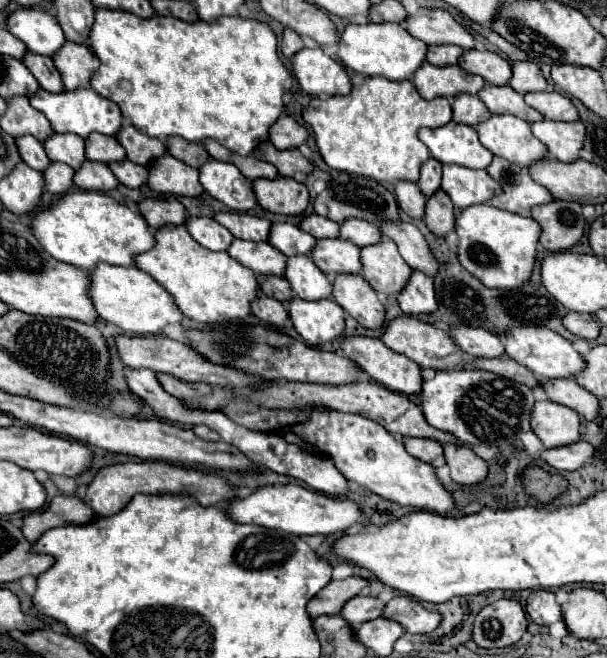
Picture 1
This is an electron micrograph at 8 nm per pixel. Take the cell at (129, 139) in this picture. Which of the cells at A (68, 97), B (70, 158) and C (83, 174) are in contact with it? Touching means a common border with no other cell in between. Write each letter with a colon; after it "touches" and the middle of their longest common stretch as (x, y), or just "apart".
A: touches (119, 129)
B: apart
C: apart

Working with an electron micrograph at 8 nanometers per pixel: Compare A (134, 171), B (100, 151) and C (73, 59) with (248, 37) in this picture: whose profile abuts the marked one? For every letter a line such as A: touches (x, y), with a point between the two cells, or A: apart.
A: apart
B: apart
C: touches (98, 64)

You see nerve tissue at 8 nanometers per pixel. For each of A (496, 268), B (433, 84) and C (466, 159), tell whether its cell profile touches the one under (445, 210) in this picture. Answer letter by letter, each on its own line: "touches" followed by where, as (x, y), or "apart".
A: touches (455, 219)
B: apart
C: apart

